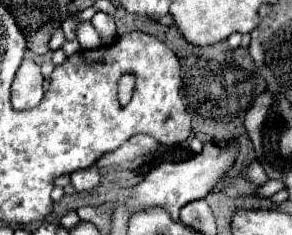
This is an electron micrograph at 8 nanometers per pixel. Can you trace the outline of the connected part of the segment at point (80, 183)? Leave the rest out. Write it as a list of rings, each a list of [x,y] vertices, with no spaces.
[[[93,164],[91,168],[73,172],[69,178],[71,178],[71,184],[75,186],[75,190],[81,192],[81,190],[91,190],[91,188],[95,188],[95,186],[99,184],[101,174],[99,174],[99,168]]]

